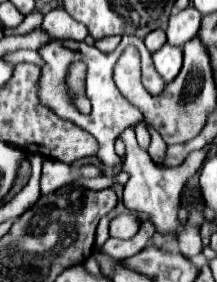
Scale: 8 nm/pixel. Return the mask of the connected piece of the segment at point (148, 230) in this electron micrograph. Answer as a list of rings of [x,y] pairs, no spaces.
[[[144,220],[142,226],[140,226],[140,230],[136,232],[134,238],[130,238],[130,240],[110,238],[100,250],[106,252],[106,254],[112,256],[112,258],[118,258],[118,260],[130,258],[130,256],[138,254],[142,248],[146,248],[146,244],[150,242],[150,238],[152,238],[154,232],[156,232],[156,230],[152,228],[152,222],[150,222],[150,220]]]

